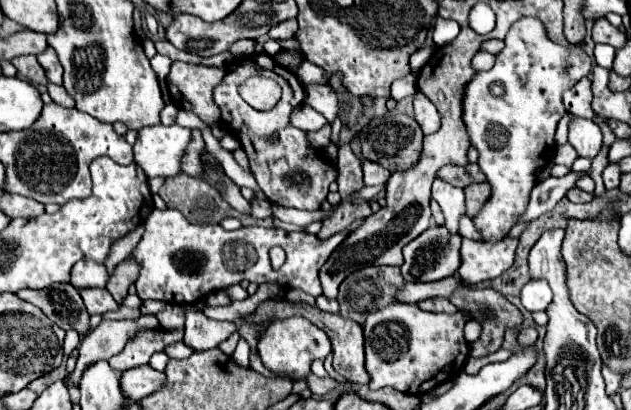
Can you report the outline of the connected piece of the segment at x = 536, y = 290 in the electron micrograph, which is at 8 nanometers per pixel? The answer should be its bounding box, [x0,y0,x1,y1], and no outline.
[520,280,552,312]

